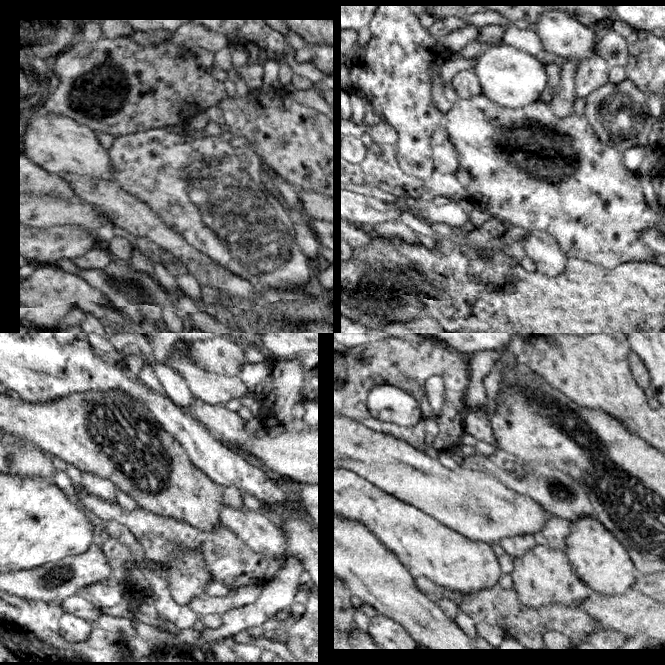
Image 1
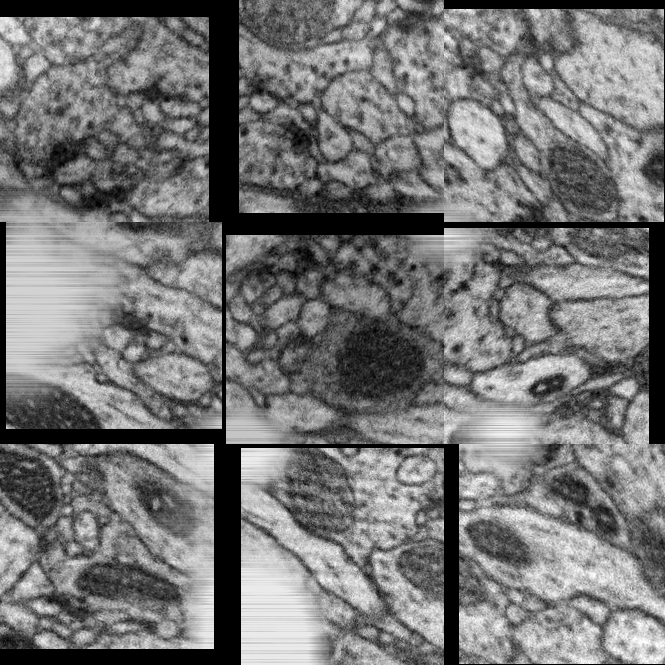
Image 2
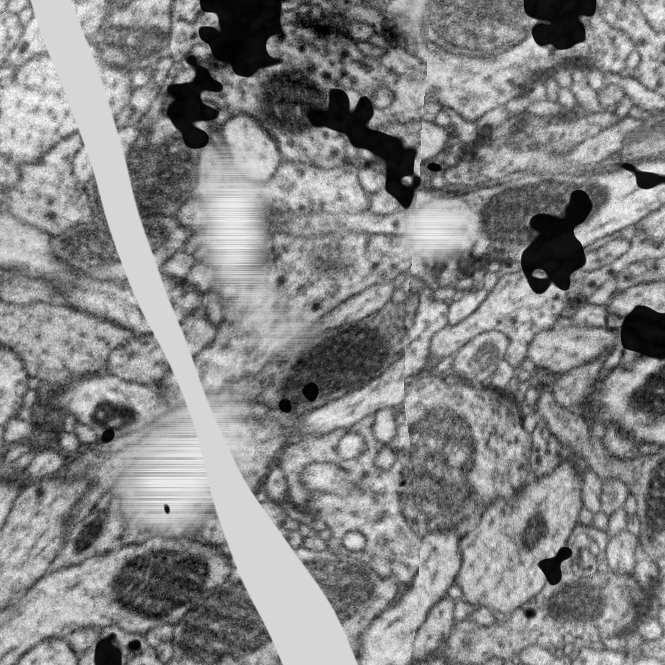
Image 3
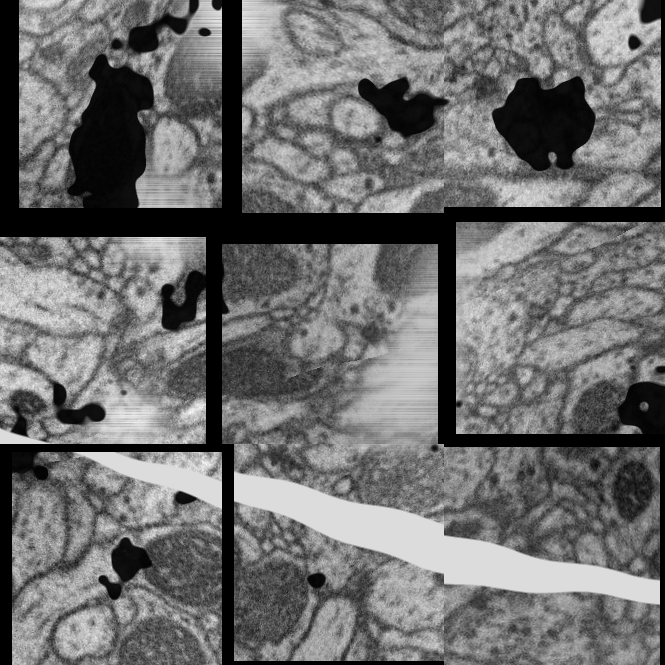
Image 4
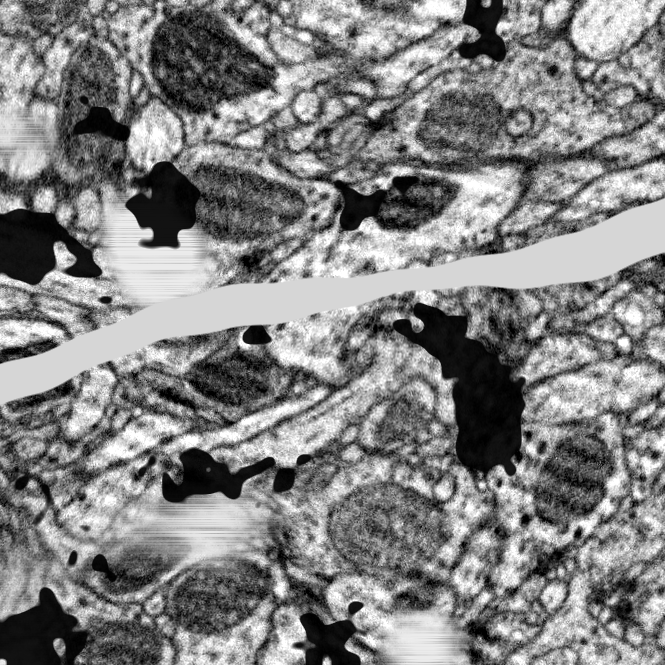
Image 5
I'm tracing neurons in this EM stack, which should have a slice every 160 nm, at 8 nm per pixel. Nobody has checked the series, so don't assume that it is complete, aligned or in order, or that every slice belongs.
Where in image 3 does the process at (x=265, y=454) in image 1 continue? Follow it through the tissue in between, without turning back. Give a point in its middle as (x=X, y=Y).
(x=156, y=583)

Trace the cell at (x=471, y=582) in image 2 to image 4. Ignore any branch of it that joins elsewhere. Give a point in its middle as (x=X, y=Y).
(x=262, y=623)

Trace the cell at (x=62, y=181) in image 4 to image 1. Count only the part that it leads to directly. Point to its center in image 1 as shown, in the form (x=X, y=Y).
(x=559, y=35)

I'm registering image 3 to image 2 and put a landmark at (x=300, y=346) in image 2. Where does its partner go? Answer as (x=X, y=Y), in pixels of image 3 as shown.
(x=434, y=302)

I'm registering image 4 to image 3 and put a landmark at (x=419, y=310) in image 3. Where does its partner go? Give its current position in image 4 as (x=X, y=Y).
(x=329, y=356)

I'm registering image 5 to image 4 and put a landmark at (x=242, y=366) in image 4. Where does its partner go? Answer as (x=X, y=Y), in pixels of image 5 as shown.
(x=245, y=368)

